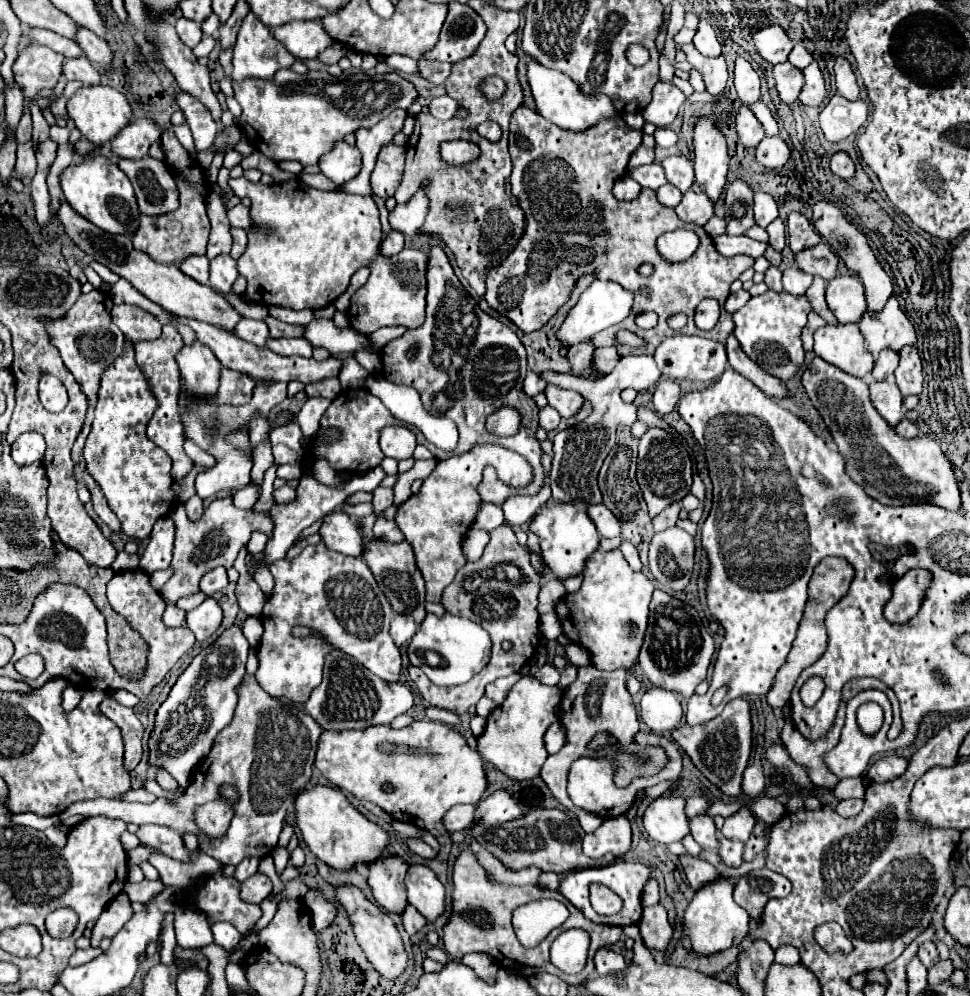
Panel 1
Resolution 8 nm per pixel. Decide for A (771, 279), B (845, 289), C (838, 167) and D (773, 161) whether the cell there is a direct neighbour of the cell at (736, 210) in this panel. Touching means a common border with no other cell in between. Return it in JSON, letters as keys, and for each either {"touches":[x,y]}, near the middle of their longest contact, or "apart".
{"A":"apart","B":"apart","C":"apart","D":"apart"}

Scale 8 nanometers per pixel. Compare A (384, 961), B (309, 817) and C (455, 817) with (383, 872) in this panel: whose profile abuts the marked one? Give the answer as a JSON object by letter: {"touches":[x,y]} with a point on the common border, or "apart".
{"A":{"touches":[381,908]},"B":{"touches":[381,857]},"C":"apart"}

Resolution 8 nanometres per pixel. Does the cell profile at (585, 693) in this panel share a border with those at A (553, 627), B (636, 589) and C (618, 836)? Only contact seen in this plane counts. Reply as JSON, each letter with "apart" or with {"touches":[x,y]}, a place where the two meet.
{"A":"apart","B":{"touches":[607,670]},"C":{"touches":[595,829]}}

